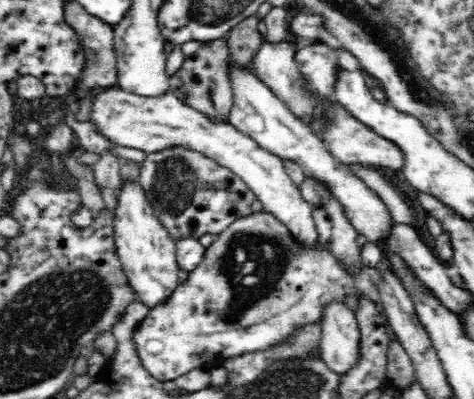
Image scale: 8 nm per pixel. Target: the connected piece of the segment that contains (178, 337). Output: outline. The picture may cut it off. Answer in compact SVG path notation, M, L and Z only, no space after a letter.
M255 212L254 215L236 219L234 223L228 226L222 233L216 235L213 242L205 249L202 261L192 270L188 272L188 279L184 283L179 283L174 289L174 293L168 296L162 303L155 304L153 308L147 310L145 318L141 320L134 328L132 328L131 341L132 345L139 355L139 361L156 379L161 382L170 381L188 373L191 369L200 368L200 359L192 359L192 357L200 357L212 353L218 357L236 358L238 355L254 354L258 351L268 350L272 346L280 346L285 339L296 333L304 326L319 325L325 315L325 310L332 302L344 302L344 297L366 296L368 299L379 301L378 285L382 283L382 277L376 268L368 268L361 264L360 260L355 264L349 264L340 257L335 256L328 244L320 239L316 239L314 244L298 240L284 223L281 223L274 215L269 212Z

